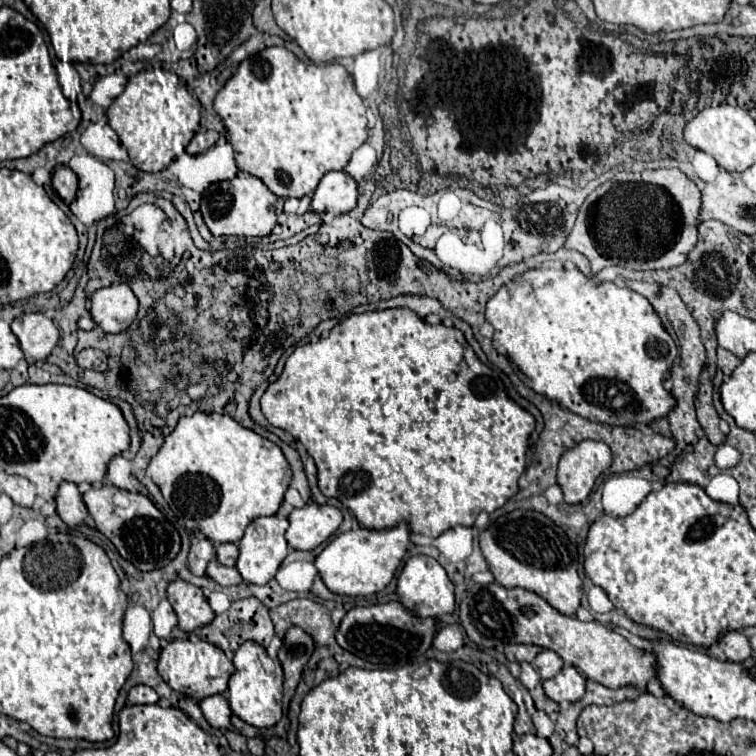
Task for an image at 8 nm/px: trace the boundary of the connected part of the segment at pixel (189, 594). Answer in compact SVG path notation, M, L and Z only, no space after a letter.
M173 581L167 589L167 599L173 605L173 611L179 617L179 629L191 633L199 627L205 627L213 621L215 613L207 603L201 587L195 587L187 581Z

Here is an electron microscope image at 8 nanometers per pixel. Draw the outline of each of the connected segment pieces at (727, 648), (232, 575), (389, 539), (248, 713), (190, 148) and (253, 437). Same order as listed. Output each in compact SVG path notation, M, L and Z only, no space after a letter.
M729 631L721 637L719 641L719 649L725 653L725 657L729 661L745 661L751 655L751 645L749 639L741 633L741 631Z
M209 561L205 575L211 577L215 583L219 583L219 585L223 585L223 587L241 583L241 575L237 573L237 569L235 569L235 567L225 567L225 565L221 565L219 561Z
M399 523L397 527L383 529L383 531L359 527L357 531L347 531L331 539L327 547L315 557L313 565L331 593L349 595L349 597L365 597L387 587L409 545L411 541L409 541L407 523Z
M247 641L243 643L233 657L235 673L229 679L229 689L227 689L227 701L231 711L245 723L257 727L257 729L267 729L279 723L283 711L283 669L277 658L270 658L264 647Z
M201 131L201 133L197 133L197 135L193 137L193 141L185 147L185 151L191 153L191 155L199 155L199 153L207 151L215 141L217 141L217 133L215 133L215 131Z
M193 413L191 417L181 417L171 435L151 459L147 467L149 479L159 485L163 499L171 511L181 517L189 531L201 531L207 539L215 543L239 543L245 527L265 515L275 515L283 503L283 495L291 483L291 469L285 455L277 445L263 439L261 435L245 429L229 415L217 413Z

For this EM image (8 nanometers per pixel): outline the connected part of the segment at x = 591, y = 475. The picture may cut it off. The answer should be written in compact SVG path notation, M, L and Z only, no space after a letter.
M583 441L579 445L575 445L573 449L569 449L561 461L559 461L559 469L557 469L557 483L563 489L565 495L565 503L581 503L589 497L597 477L611 467L611 451L603 441Z

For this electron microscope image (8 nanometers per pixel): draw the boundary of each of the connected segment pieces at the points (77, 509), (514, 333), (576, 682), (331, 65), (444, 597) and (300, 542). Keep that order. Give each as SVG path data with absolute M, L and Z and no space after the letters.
M63 481L55 493L55 503L57 503L57 515L69 525L77 527L83 523L83 519L89 515L87 507L83 503L83 497L77 489L75 483Z
M531 269L499 287L487 301L485 319L495 327L493 347L513 363L521 381L585 419L607 425L649 423L675 407L663 383L677 347L651 303L625 285L593 283L577 269Z
M565 665L555 677L543 681L545 695L555 703L575 703L585 695L585 677L571 665Z
M269 47L239 63L237 73L215 97L215 113L225 125L227 139L235 149L235 161L241 171L259 177L269 191L283 199L301 199L303 195L313 195L325 173L341 171L349 163L351 153L367 141L367 117L361 97L367 97L377 89L381 71L377 49L349 58L354 61L353 69L335 63L338 59L323 61L323 65L317 65L311 59L305 63L285 47Z
M413 555L403 565L399 577L397 577L397 589L395 589L401 605L409 609L411 613L419 617L441 617L445 613L453 613L455 609L455 597L453 597L453 583L449 581L445 569L427 555Z
M309 503L301 509L293 509L289 515L289 529L285 539L289 547L299 551L311 551L325 543L341 525L343 515L337 507Z

